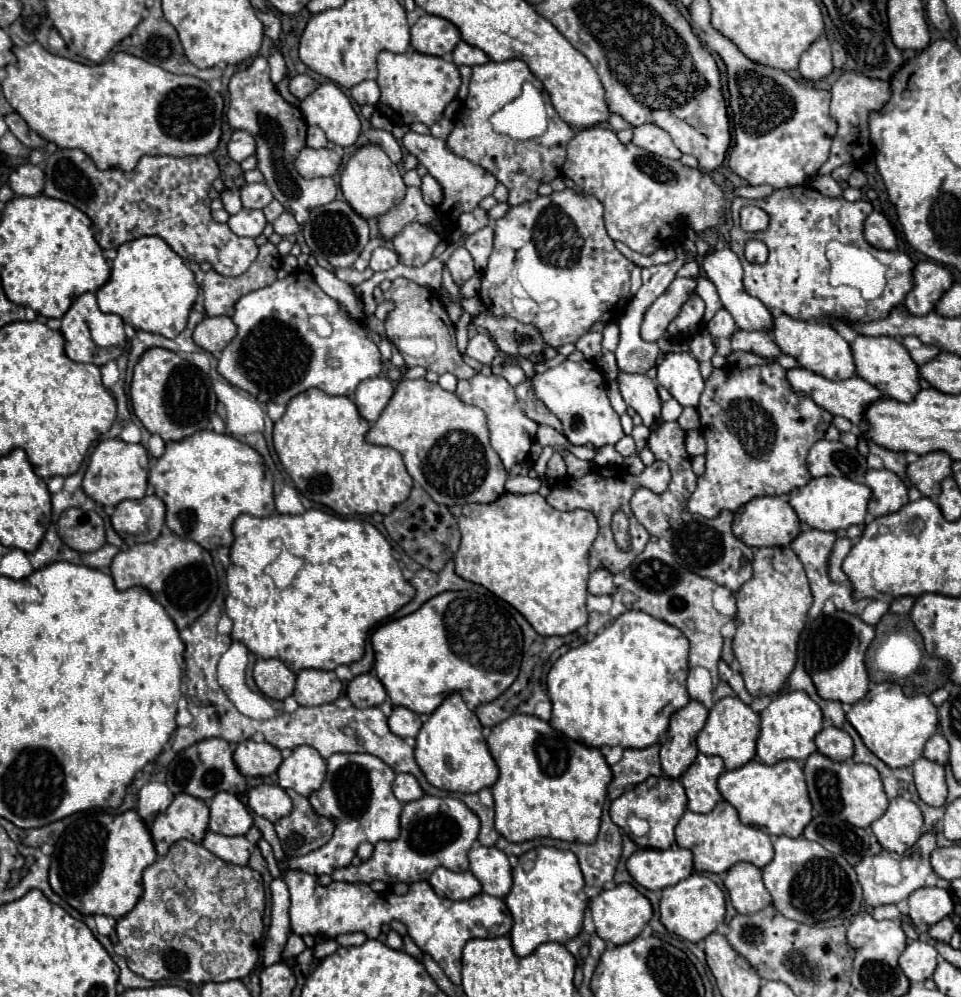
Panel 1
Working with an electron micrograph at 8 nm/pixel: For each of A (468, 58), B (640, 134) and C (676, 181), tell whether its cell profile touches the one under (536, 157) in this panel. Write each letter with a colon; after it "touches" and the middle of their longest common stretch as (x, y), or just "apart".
A: touches (481, 63)
B: apart
C: touches (565, 152)

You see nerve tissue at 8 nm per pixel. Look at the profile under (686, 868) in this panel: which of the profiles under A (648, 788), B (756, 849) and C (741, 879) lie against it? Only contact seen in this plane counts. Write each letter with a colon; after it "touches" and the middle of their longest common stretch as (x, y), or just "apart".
A: touches (656, 848)
B: touches (691, 854)
C: apart

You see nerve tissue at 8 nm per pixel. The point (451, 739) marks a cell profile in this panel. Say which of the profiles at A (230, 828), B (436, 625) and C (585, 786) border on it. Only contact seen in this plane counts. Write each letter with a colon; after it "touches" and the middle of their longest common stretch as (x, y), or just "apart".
A: apart
B: touches (446, 696)
C: touches (494, 761)

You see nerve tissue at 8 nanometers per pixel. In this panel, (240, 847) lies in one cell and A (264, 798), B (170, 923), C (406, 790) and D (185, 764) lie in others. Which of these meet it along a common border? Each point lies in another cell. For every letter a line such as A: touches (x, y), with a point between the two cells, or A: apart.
A: apart
B: touches (220, 857)
C: apart
D: apart

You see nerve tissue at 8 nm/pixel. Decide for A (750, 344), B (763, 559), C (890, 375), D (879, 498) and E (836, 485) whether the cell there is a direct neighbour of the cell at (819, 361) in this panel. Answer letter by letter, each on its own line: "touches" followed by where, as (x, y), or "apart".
A: touches (774, 342)
B: apart
C: touches (852, 357)
D: apart
E: apart

